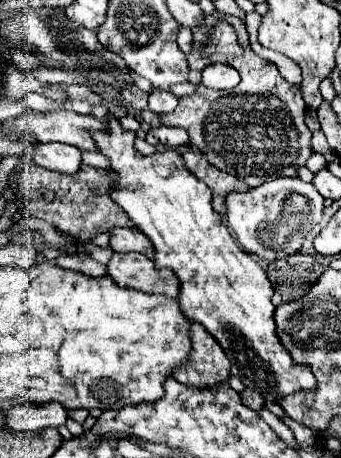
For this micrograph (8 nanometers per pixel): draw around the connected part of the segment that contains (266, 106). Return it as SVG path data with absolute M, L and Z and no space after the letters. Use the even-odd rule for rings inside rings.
M219 16L219 18L225 18L227 22L231 22L239 38L239 44L243 46L243 54L239 54L239 58L229 56L229 64L241 74L241 82L233 90L211 90L199 84L195 94L183 96L179 100L179 106L171 114L161 114L161 122L165 126L185 128L191 138L191 144L197 146L213 166L217 166L223 172L235 174L239 180L243 180L251 188L261 186L263 182L279 178L279 176L297 176L299 168L305 166L307 158L313 154L311 130L305 124L307 106L303 102L301 88L289 84L279 74L273 62L267 62L259 58L257 54L253 54L253 50L249 48L249 36L241 18L237 16Z

